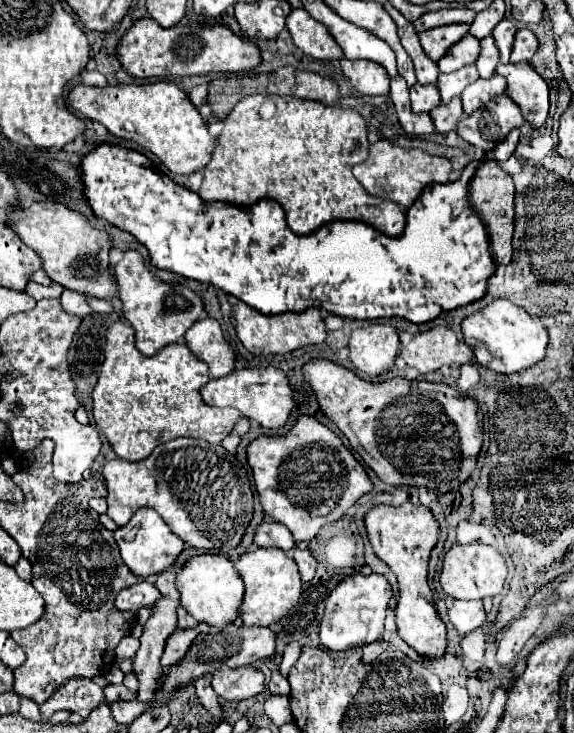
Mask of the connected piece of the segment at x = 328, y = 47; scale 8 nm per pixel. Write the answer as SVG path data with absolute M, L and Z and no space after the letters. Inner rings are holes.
M292 9L286 17L286 29L290 31L294 45L314 59L332 61L344 57L342 49L338 49L330 33L326 33L326 27L318 25L304 9Z

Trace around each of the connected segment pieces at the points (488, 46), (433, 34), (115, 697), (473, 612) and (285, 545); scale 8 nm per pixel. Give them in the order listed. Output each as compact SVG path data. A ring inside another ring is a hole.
M488 35L480 41L482 45L482 51L480 51L480 57L476 61L476 67L478 67L478 73L482 79L488 79L494 75L494 67L498 65L498 59L500 59L500 53L498 53L498 47L494 43L494 39Z
M464 23L434 27L434 29L428 29L428 31L420 33L420 45L432 61L438 61L466 33L468 33L468 25L464 25Z
M108 685L104 689L104 695L106 695L106 703L112 703L112 701L132 701L136 697L136 693L128 691L124 685Z
M454 601L448 615L450 615L450 623L456 627L460 635L480 629L486 621L482 601Z
M266 519L266 521L256 529L254 545L258 545L258 547L278 547L278 549L282 549L282 551L290 551L296 543L294 543L292 533L290 533L284 525L278 525L276 521Z

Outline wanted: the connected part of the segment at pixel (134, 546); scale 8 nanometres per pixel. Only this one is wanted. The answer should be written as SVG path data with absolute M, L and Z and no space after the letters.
M138 509L138 513L130 519L128 525L114 531L114 539L120 547L120 555L122 555L124 563L138 577L158 575L158 573L166 571L168 567L172 567L176 563L178 555L184 549L184 541L180 541L178 535L174 535L170 531L170 527L162 521L162 517L158 517L158 513L154 513L152 509Z

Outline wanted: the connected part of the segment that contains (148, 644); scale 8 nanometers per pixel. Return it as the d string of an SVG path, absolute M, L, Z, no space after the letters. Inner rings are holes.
M166 571L166 573L156 577L154 585L162 593L162 597L160 597L158 603L152 605L152 617L144 625L144 633L140 637L140 649L138 649L136 657L134 657L134 675L138 677L138 683L140 683L138 701L142 701L142 703L152 703L154 701L154 693L160 689L160 681L164 677L160 657L162 657L166 639L176 631L176 607L180 605L180 593L178 593L174 581L176 581L176 573L172 573L172 571Z

